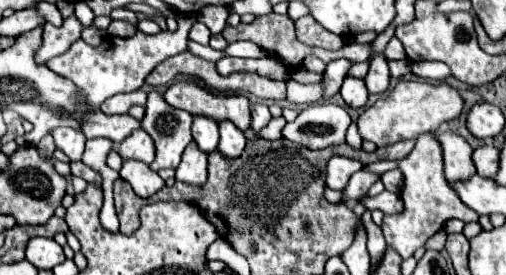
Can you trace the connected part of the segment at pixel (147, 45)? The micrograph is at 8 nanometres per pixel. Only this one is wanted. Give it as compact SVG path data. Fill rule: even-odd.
M178 16L178 30L176 32L160 32L154 36L148 36L144 32L136 32L130 38L118 38L118 36L108 36L104 38L104 42L100 46L90 46L84 40L76 40L68 52L64 52L62 56L52 58L46 66L72 80L78 82L78 90L86 92L86 98L90 104L100 106L108 96L114 96L118 92L132 92L138 90L146 76L166 58L176 56L180 52L186 50L188 44L188 32L190 26L194 24L194 16Z

